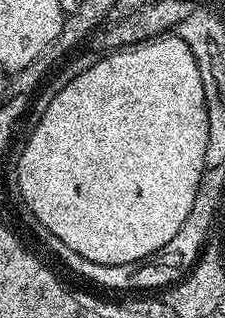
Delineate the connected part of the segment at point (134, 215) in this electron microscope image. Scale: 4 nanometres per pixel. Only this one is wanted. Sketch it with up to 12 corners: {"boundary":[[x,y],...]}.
{"boundary":[[176,33],[49,101],[18,160],[89,263],[146,257],[196,191],[204,82]]}

